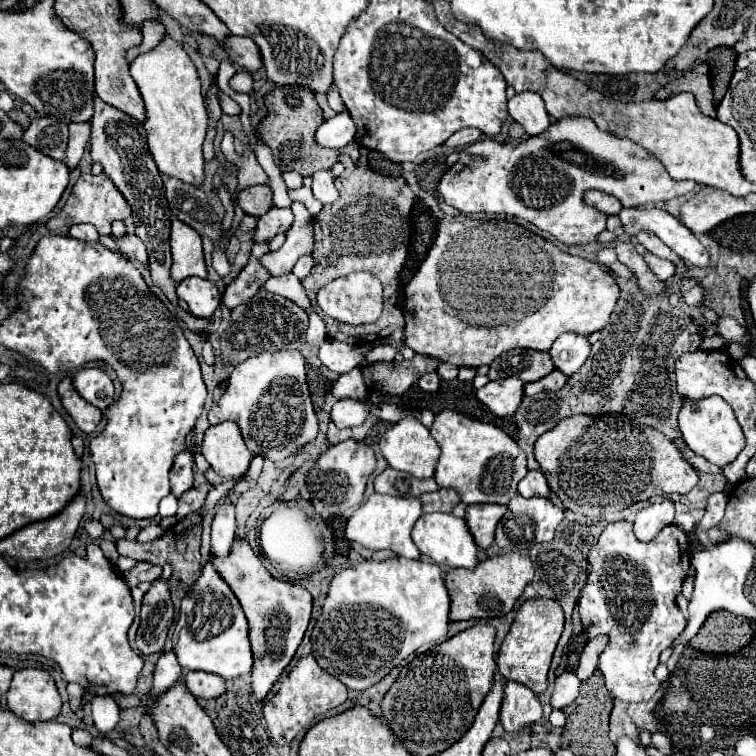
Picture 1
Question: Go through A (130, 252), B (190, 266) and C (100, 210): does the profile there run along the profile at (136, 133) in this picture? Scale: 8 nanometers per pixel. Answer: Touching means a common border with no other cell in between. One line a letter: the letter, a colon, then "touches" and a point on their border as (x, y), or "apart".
A: touches (144, 246)
B: touches (171, 252)
C: touches (120, 192)

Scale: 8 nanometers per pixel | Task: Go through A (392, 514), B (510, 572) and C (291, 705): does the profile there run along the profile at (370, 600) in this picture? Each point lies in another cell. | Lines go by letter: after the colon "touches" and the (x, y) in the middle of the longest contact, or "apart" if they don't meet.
A: touches (408, 558)
B: touches (449, 595)
C: touches (328, 672)

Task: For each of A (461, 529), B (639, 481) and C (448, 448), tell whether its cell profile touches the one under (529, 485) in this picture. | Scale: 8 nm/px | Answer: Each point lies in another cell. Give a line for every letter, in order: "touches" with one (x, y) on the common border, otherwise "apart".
A: apart
B: touches (545, 478)
C: touches (520, 480)

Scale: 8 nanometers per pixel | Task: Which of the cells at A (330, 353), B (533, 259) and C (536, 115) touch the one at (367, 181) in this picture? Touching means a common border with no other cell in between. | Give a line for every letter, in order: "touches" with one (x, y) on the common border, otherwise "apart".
A: touches (345, 342)
B: touches (403, 317)
C: apart

